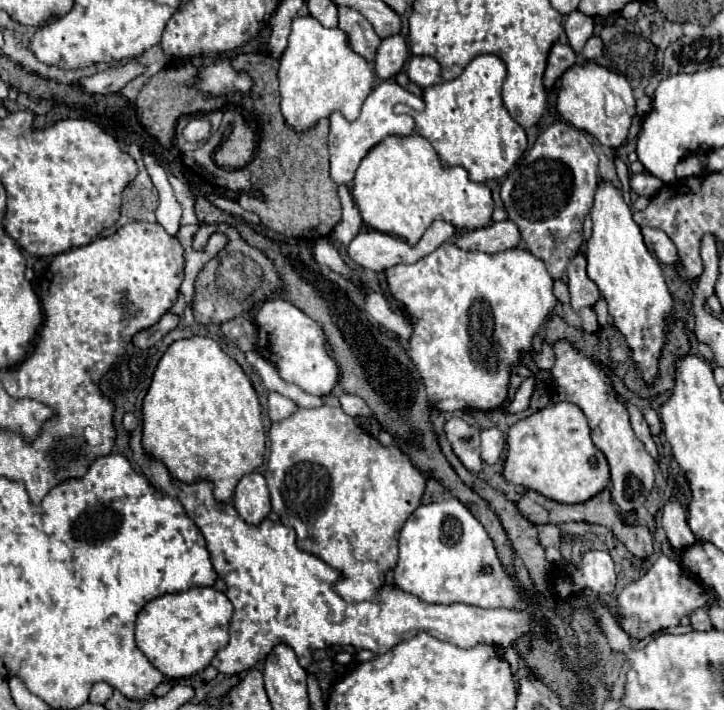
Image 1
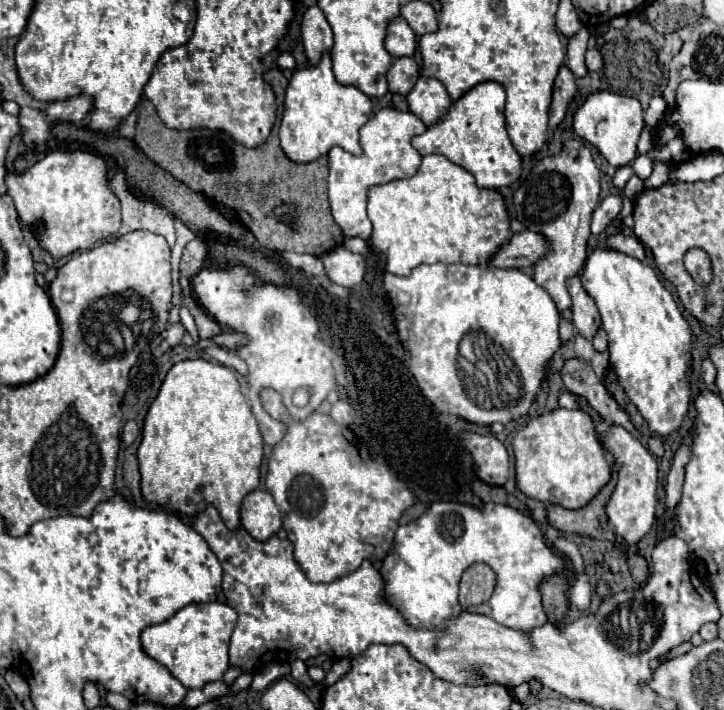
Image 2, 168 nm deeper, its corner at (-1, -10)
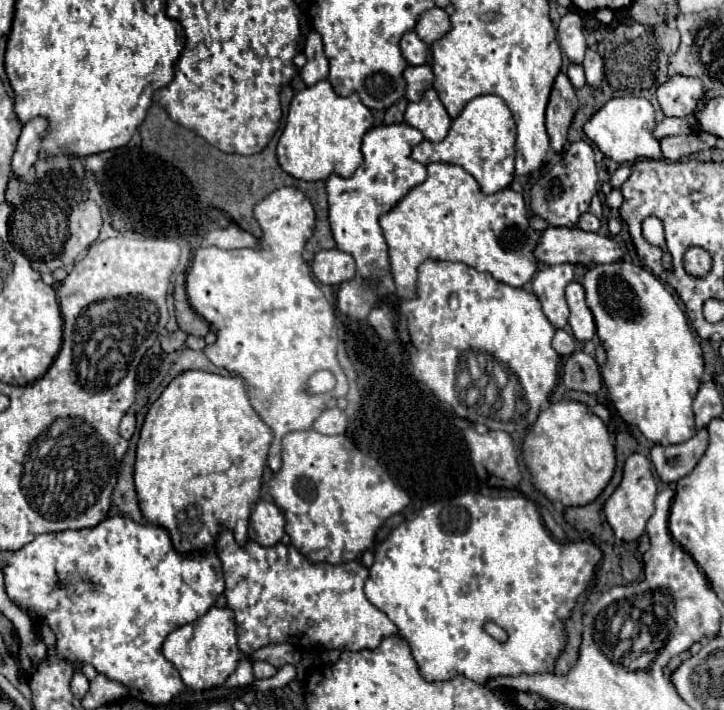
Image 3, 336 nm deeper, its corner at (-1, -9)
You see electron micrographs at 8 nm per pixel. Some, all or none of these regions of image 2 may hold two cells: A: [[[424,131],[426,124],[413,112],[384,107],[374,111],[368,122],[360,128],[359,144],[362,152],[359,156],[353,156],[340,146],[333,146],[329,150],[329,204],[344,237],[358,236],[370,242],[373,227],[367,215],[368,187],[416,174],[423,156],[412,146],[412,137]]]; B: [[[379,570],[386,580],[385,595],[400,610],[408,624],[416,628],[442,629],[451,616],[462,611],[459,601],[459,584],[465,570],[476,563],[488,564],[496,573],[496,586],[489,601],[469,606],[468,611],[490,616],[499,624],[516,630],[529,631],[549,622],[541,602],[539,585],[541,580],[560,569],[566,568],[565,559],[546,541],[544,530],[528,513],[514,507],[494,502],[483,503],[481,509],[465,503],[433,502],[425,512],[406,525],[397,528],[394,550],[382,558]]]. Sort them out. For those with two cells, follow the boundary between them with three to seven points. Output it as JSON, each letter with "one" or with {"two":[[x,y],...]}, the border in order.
{"A":"one","B":"one"}

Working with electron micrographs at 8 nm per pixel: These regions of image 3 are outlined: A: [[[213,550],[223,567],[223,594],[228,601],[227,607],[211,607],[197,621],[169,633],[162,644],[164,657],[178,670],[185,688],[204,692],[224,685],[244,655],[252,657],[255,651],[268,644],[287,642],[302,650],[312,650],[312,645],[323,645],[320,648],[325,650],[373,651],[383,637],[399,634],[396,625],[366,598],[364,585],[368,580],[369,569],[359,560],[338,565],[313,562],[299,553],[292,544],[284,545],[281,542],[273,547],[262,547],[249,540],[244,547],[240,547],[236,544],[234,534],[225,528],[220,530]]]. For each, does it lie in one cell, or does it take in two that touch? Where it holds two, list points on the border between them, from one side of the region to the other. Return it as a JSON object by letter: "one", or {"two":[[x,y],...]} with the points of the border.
{"A":{"two":[[227,607],[234,614],[237,647],[243,655]]}}

